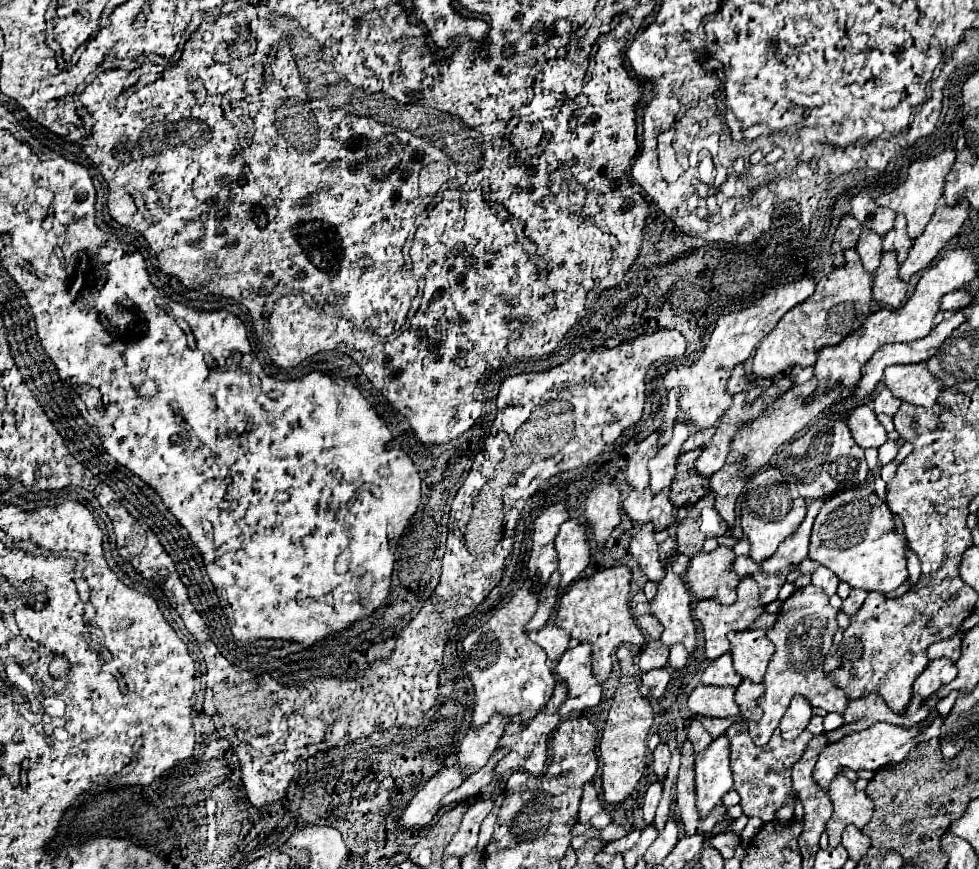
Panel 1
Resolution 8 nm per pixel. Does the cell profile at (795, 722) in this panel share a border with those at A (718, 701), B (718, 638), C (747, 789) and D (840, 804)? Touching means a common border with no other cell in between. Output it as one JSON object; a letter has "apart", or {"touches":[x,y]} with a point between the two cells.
{"A":"apart","B":"apart","C":{"touches":[786,739]},"D":"apart"}

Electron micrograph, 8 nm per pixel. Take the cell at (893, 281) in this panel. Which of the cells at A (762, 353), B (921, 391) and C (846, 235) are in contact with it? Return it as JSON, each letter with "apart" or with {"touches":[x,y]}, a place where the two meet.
{"A":{"touches":[871,291]},"B":"apart","C":"apart"}

